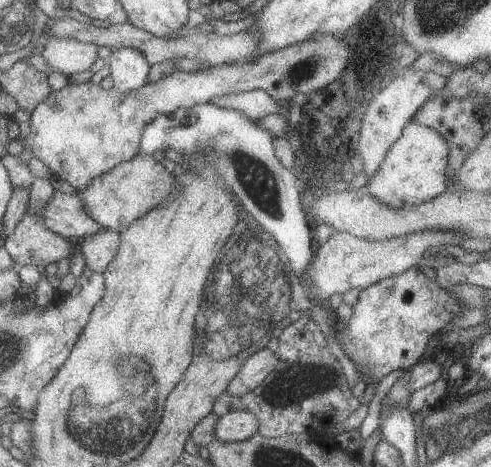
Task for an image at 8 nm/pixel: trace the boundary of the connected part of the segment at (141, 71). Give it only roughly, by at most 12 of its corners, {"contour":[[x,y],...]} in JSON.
{"contour":[[113,49],[112,88],[129,93],[147,83],[150,65],[136,49]]}

